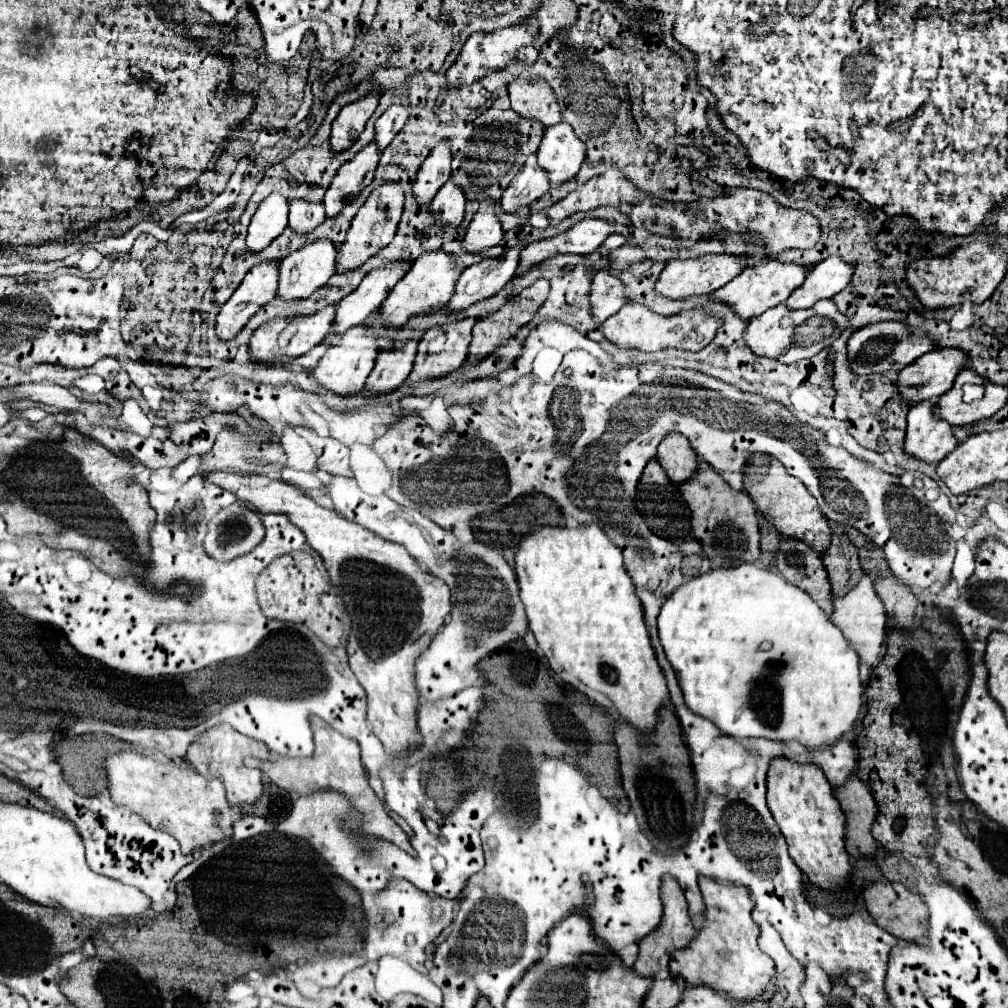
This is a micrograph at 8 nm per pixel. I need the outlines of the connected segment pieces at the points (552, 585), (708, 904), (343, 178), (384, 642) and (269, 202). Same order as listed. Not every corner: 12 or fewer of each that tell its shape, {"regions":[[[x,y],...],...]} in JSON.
{"regions":[[[535,527],[515,573],[557,677],[653,727],[669,697],[621,549]],[[705,875],[705,921],[671,973],[733,999],[771,999],[745,885]],[[379,149],[343,163],[323,197],[327,215],[371,183]],[[257,473],[207,479],[287,515],[351,617],[389,755],[421,745],[413,663],[449,587],[401,545]],[[275,191],[247,231],[247,249],[263,251],[287,227],[289,205]]]}

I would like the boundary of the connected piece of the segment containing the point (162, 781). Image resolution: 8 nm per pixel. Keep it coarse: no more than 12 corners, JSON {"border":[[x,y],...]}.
{"border":[[135,751],[105,757],[113,803],[187,855],[243,813],[219,777]]}

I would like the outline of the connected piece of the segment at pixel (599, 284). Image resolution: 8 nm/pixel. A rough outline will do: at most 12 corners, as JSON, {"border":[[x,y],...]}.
{"border":[[597,271],[591,307],[597,321],[615,315],[629,299],[609,271]]}

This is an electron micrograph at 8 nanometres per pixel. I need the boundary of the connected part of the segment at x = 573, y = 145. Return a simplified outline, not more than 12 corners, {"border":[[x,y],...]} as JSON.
{"border":[[569,123],[545,129],[537,157],[559,187],[577,175],[585,143]]}

